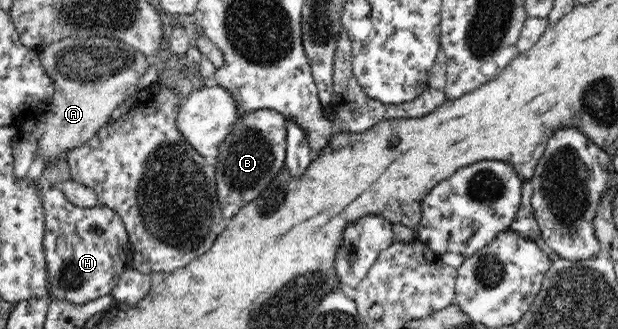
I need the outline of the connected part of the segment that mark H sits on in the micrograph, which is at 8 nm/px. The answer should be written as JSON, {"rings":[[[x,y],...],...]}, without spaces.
{"rings":[[[52,185],[41,195],[45,215],[43,249],[51,298],[82,305],[111,295],[121,274],[131,268],[135,251],[122,218],[101,204],[89,208],[71,204],[59,186]]]}

